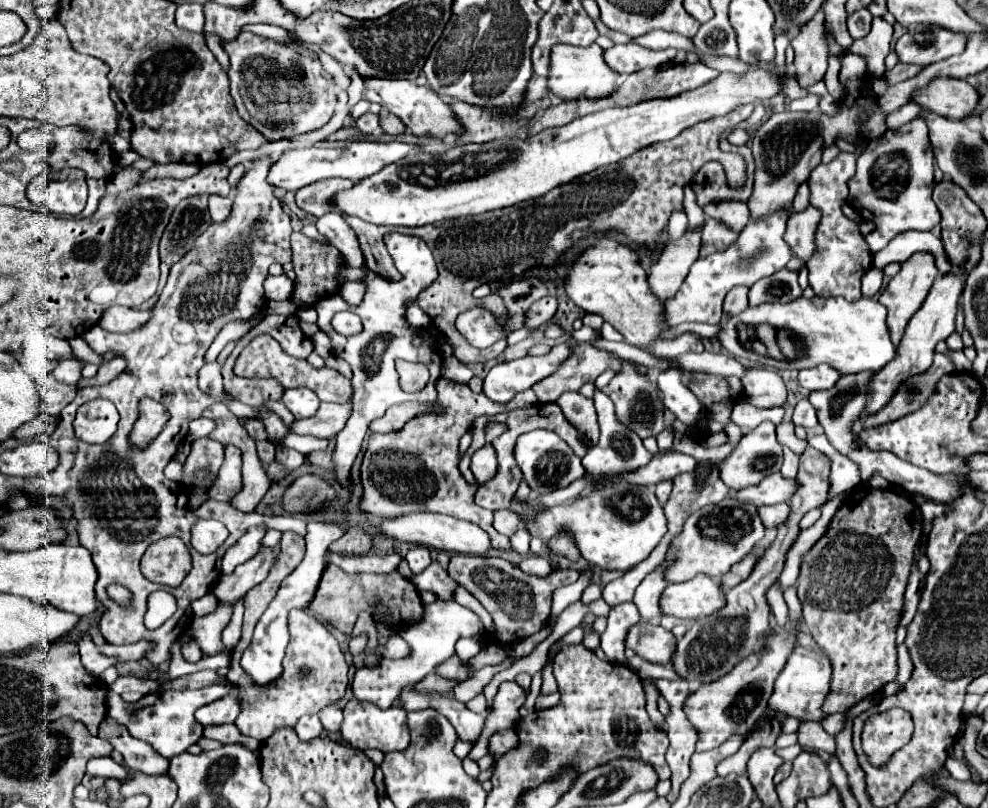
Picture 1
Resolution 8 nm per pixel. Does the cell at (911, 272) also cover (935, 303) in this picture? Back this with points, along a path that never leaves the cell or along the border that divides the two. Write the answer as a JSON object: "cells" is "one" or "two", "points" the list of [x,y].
{"cells":"two","points":[[897,346],[904,336],[906,325],[914,316],[914,313],[922,307],[926,297],[928,297],[928,293],[932,290],[936,277],[940,275]]}

